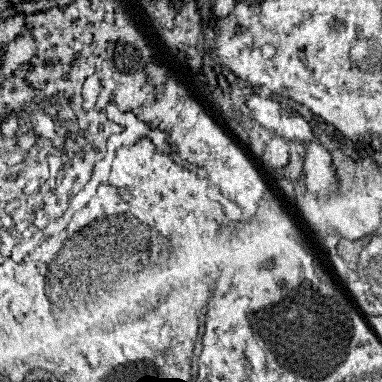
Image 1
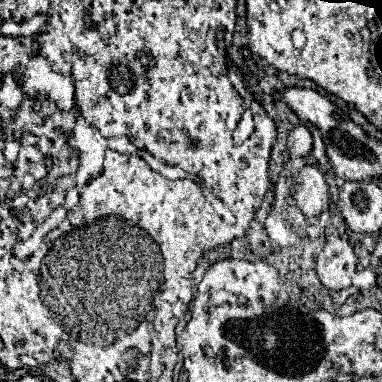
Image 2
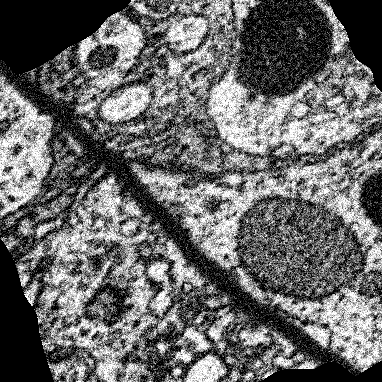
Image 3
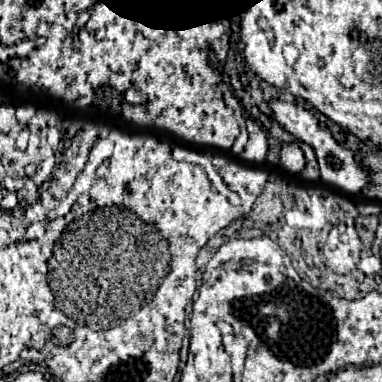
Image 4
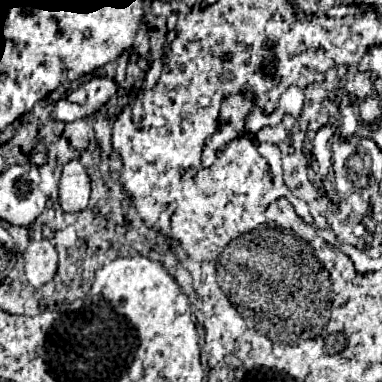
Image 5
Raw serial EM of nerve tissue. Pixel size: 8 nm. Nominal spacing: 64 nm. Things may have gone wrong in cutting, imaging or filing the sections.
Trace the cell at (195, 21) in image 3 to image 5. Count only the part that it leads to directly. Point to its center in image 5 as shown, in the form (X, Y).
(40, 258)

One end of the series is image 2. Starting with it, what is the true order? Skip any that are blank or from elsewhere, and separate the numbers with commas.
2, 4, 1, 5, 3

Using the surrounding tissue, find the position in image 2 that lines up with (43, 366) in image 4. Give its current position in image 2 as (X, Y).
(39, 377)

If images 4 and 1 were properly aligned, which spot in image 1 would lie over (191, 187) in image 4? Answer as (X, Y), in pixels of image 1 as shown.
(191, 195)

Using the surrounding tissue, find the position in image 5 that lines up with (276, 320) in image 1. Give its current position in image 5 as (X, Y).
(125, 333)

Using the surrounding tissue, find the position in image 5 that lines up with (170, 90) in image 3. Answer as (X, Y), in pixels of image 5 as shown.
(82, 229)

